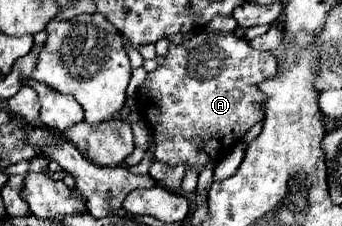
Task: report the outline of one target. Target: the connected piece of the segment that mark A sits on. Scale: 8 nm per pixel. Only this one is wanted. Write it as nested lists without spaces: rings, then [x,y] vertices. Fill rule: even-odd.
[[[201,31],[179,45],[171,43],[163,63],[155,71],[147,73],[145,81],[135,93],[137,111],[143,121],[147,119],[147,125],[153,133],[155,157],[169,165],[185,161],[189,167],[199,169],[223,159],[257,121],[263,121],[265,111],[261,109],[261,97],[265,95],[257,89],[257,85],[273,77],[273,73],[277,73],[275,55],[249,47],[249,43],[239,39],[235,33]]]

